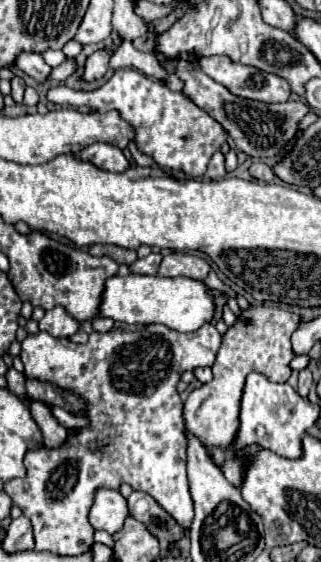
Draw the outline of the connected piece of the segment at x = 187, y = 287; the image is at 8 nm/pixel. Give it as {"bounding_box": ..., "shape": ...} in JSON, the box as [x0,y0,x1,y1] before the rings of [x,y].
{"bounding_box":[99,276,215,332],"shape":[[[113,276],[107,280],[101,312],[99,316],[107,316],[127,324],[165,324],[177,332],[195,332],[203,324],[211,322],[215,314],[215,300],[211,290],[205,282],[177,276],[177,278],[163,278],[163,276]]]}

